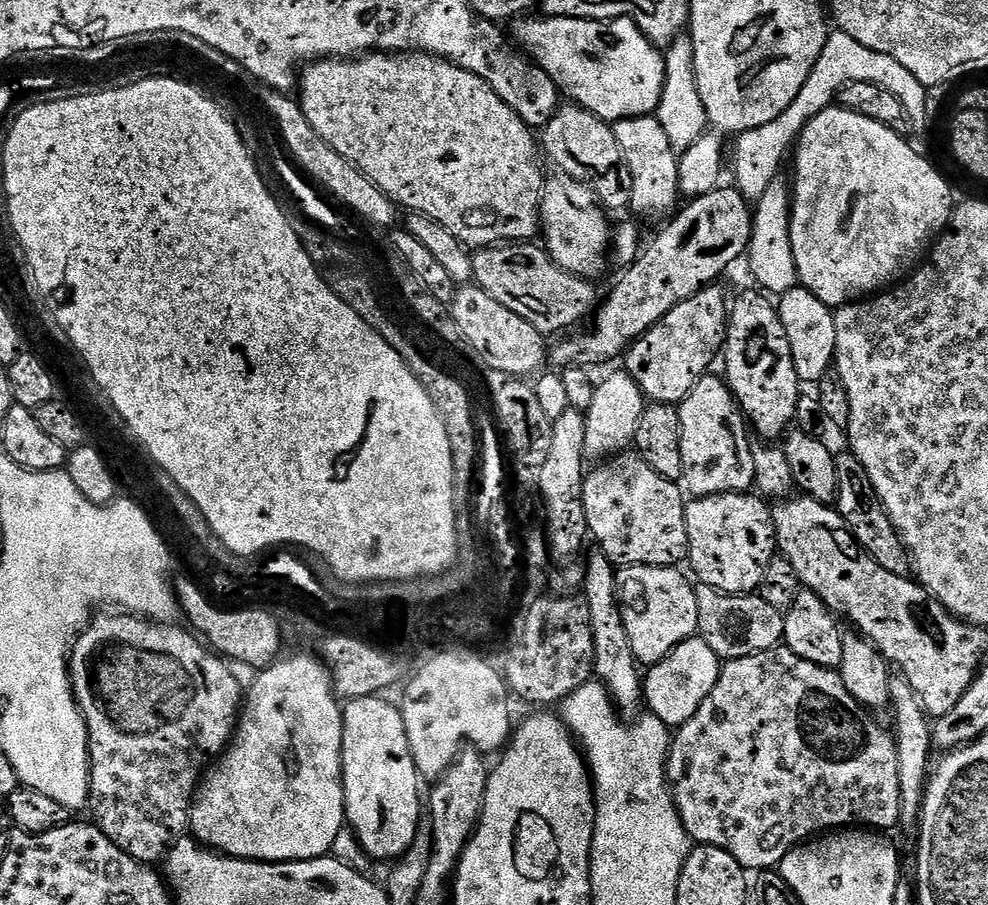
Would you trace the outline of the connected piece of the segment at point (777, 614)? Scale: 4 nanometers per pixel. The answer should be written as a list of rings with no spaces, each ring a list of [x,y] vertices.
[[[705,584],[695,585],[698,598],[699,635],[708,643],[710,650],[727,662],[746,658],[750,654],[781,647],[784,639],[784,612],[758,594],[720,592]]]

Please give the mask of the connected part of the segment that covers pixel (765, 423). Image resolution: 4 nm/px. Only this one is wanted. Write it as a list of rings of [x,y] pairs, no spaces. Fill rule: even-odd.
[[[755,291],[744,292],[731,301],[722,349],[722,376],[755,435],[757,432],[768,440],[779,441],[793,427],[802,382],[794,370],[794,354],[790,338],[786,338],[786,326],[780,321],[779,307],[773,301],[771,304],[763,291]]]

